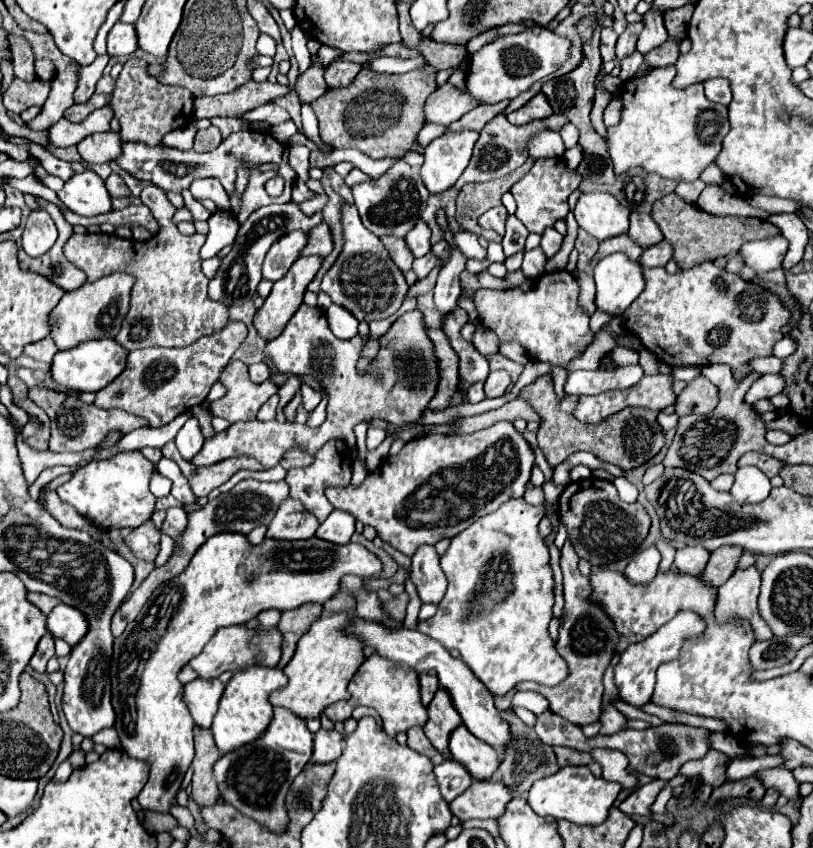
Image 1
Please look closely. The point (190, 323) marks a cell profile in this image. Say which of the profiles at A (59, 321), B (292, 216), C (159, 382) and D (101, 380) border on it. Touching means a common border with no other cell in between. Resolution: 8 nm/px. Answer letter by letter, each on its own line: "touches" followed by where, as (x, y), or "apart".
A: touches (130, 292)
B: touches (215, 299)
C: touches (180, 347)
D: touches (121, 345)

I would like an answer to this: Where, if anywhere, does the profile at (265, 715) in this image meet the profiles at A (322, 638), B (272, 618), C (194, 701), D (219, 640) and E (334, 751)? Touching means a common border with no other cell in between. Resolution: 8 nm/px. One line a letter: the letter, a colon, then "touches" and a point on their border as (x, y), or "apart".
A: touches (278, 689)
B: apart
C: touches (218, 706)
D: touches (244, 666)
E: apart

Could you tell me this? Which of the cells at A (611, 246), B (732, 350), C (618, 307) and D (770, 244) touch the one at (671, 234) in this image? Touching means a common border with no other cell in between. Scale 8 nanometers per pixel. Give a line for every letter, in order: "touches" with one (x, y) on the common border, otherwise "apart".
A: apart
B: touches (695, 265)
C: apart
D: touches (757, 239)

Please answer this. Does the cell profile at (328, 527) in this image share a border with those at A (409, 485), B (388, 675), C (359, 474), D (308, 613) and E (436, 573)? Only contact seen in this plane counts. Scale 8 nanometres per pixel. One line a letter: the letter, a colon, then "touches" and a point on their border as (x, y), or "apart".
A: touches (346, 511)
B: apart
C: apart
D: apart
E: apart

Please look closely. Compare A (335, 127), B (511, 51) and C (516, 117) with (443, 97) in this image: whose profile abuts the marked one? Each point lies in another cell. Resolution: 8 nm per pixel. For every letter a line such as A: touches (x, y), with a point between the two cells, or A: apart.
A: touches (425, 103)
B: touches (472, 94)
C: apart

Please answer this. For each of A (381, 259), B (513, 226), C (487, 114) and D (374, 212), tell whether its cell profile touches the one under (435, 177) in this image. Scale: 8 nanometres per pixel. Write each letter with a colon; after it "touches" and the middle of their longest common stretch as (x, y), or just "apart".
A: apart
B: apart
C: touches (463, 129)
D: touches (423, 182)

